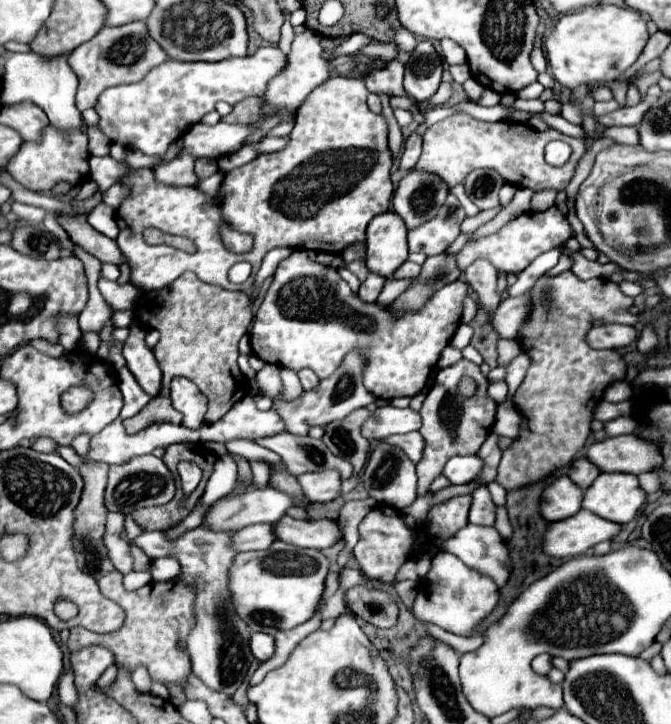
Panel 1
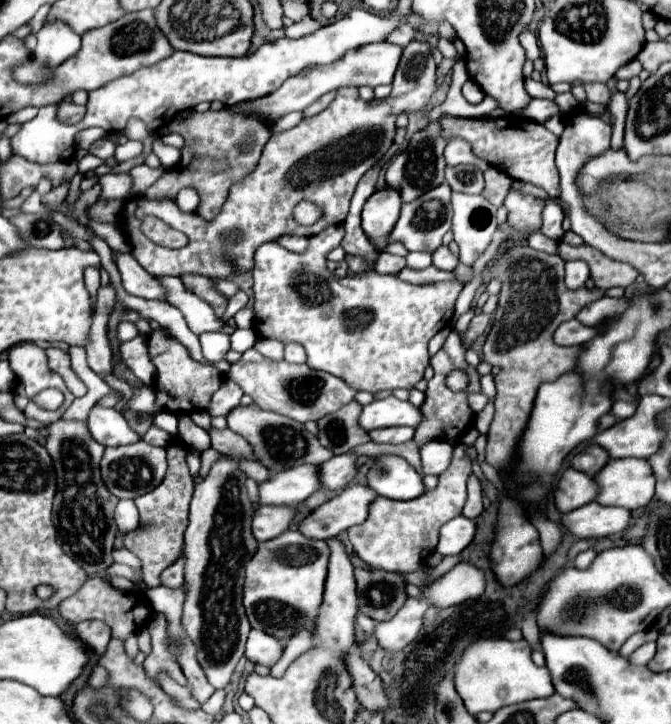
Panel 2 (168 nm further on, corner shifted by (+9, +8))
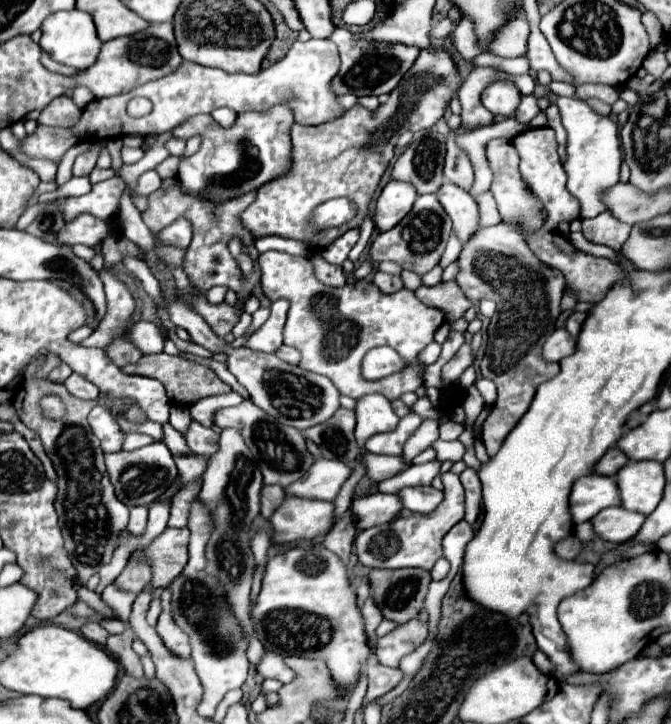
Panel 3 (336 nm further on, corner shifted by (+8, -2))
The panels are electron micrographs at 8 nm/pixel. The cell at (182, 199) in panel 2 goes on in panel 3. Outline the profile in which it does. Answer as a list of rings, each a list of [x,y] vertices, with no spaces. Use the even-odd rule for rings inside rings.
[[[178,218],[174,224],[170,224],[168,228],[164,228],[160,232],[160,240],[166,244],[174,244],[174,246],[188,246],[192,240],[192,226],[190,220],[186,218]]]

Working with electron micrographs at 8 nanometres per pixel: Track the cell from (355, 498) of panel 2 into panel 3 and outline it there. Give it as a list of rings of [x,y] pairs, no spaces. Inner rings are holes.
[[[376,492],[354,500],[350,510],[352,514],[356,514],[356,528],[366,530],[366,528],[390,522],[402,510],[402,504],[398,502],[396,494]]]

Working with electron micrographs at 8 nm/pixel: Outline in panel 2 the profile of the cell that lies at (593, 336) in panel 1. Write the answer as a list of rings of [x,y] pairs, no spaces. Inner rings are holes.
[[[567,320],[563,322],[555,334],[553,334],[553,340],[555,344],[559,346],[581,346],[585,342],[589,342],[593,336],[599,334],[599,328],[589,328],[589,326],[583,326],[579,324],[577,320]]]

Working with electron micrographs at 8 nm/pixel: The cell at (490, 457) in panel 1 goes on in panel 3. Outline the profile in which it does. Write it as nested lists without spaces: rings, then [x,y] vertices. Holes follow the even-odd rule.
[[[444,472],[440,478],[444,482],[444,500],[434,512],[416,514],[410,510],[402,510],[392,522],[358,532],[354,546],[360,564],[384,570],[400,570],[400,568],[422,568],[426,572],[432,570],[436,560],[442,558],[442,544],[440,544],[442,538],[454,524],[458,524],[464,518],[464,488],[460,484],[460,478],[454,472]]]

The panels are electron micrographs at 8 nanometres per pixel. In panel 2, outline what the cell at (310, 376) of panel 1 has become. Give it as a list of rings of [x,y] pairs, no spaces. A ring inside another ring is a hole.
[[[291,342],[285,346],[285,360],[293,362],[293,364],[303,364],[305,362],[305,350],[301,344]]]

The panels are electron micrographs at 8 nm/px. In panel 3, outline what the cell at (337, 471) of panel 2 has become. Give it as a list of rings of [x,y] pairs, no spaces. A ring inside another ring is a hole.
[[[364,454],[364,476],[368,476],[374,482],[382,482],[394,474],[398,474],[404,468],[404,462],[400,456],[382,456],[382,454]]]

